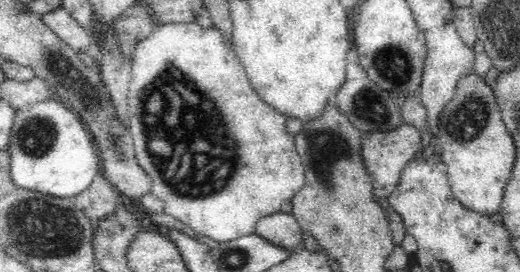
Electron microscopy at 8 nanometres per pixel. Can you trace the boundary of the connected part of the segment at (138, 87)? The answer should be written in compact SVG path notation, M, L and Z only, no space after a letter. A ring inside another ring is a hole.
M166 23L166 25L156 27L146 39L140 39L132 51L132 83L128 87L128 101L130 101L128 111L130 111L130 133L134 137L134 153L136 153L138 167L142 167L142 171L152 179L150 193L158 201L162 201L162 205L164 205L162 213L168 213L174 219L182 221L186 227L196 231L200 237L214 239L222 245L222 243L230 243L234 239L240 239L244 235L256 235L258 221L266 215L280 213L280 205L288 199L292 201L294 195L302 189L302 185L306 181L306 165L304 165L304 161L296 149L296 139L286 133L286 125L284 125L286 117L282 117L280 111L268 107L256 95L256 91L252 89L246 73L242 71L242 67L236 59L234 45L224 45L224 39L216 29L206 29L206 27L200 27L196 23ZM166 117L176 117L176 119L184 117L184 121L170 121L170 129L168 129L168 125L164 121Z

